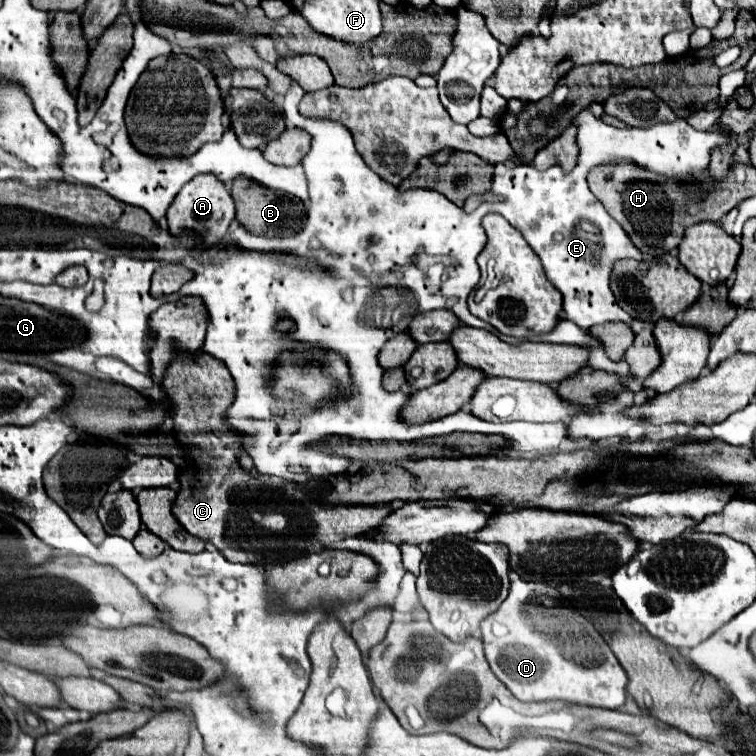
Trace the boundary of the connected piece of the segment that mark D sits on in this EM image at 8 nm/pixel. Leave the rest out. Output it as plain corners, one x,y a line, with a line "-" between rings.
512,581
510,595
500,605
498,611
488,615
482,621
482,641
486,659
494,671
494,675
518,697
520,701
564,701
586,707
602,707
602,709
618,709
626,701
626,685
628,677
616,655
604,641
602,647
596,649
596,659
588,659
586,663
576,661
550,661
552,655
560,653
558,645
544,631
534,629
528,621
526,605
530,601
528,581

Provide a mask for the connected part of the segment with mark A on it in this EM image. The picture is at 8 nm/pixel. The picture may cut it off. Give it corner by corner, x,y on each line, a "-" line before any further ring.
196,175
196,179
188,181
180,189
176,199
172,201
172,207
168,207
166,217
168,217
168,229
174,235
182,229
194,229
204,237
202,243
206,247
216,247
222,243
226,229
228,229
230,221
234,219
232,193
228,191
226,183
220,183
220,179
216,179
216,175

